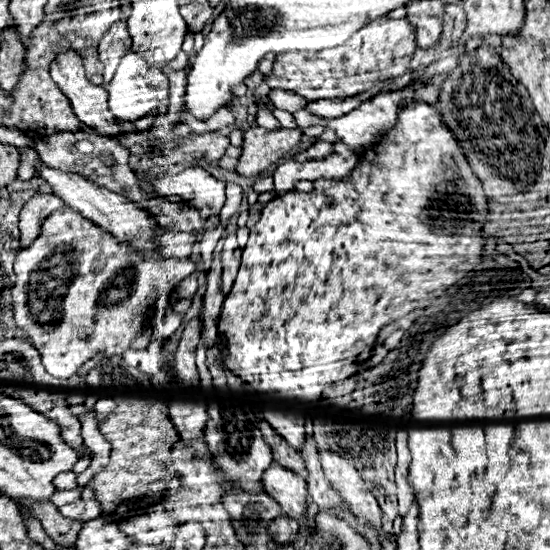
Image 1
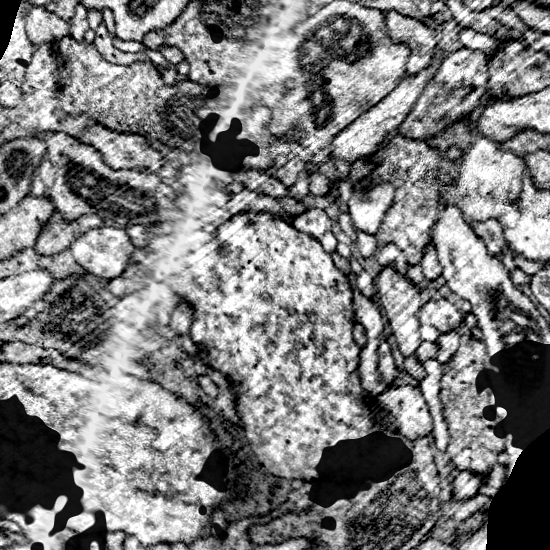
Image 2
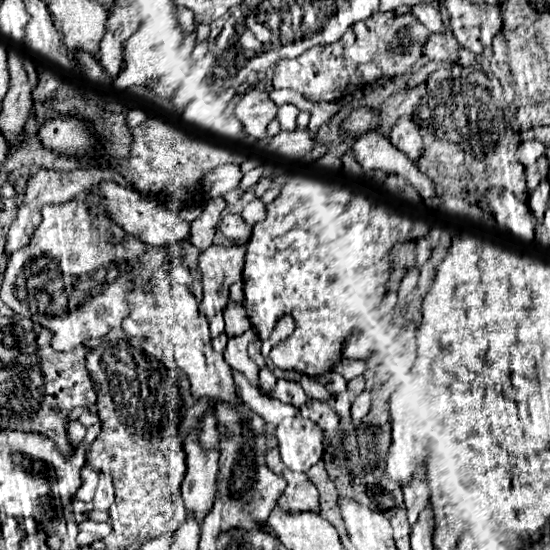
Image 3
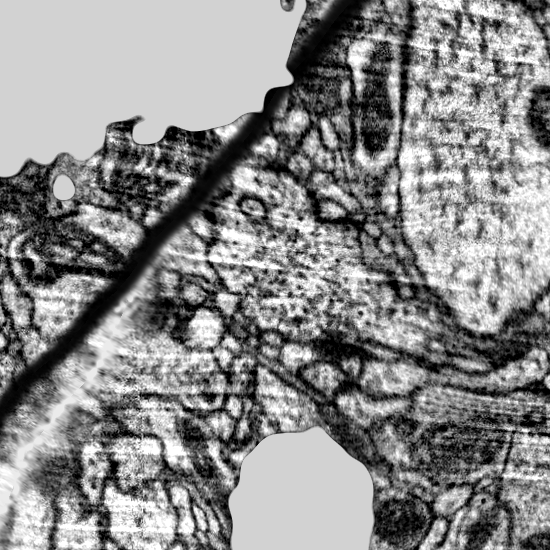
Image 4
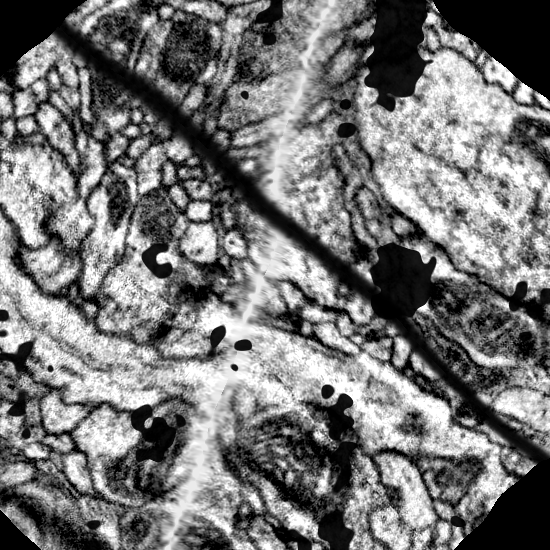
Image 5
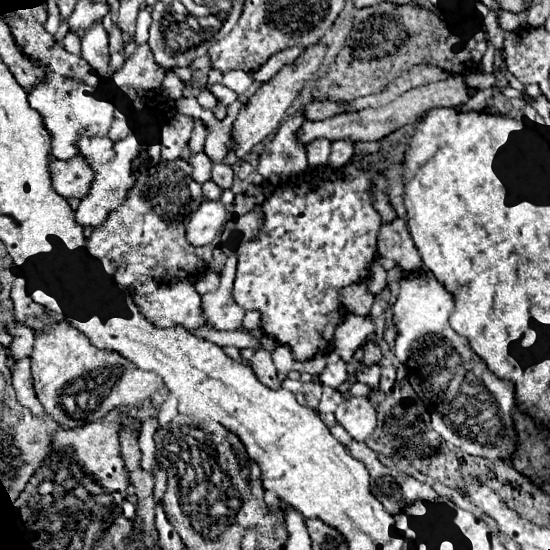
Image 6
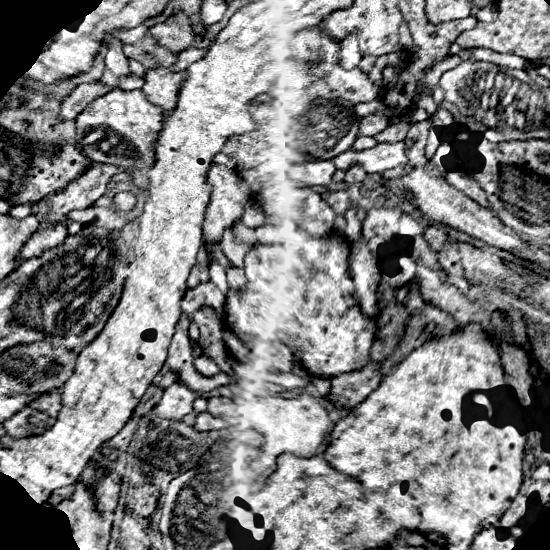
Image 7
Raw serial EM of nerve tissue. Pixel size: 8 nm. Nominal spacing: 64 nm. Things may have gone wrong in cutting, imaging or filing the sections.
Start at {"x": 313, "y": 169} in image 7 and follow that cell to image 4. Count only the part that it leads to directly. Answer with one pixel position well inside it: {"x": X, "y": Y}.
{"x": 206, "y": 329}

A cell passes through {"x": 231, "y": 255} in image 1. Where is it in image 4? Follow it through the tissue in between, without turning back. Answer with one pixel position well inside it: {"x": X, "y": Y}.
{"x": 195, "y": 294}

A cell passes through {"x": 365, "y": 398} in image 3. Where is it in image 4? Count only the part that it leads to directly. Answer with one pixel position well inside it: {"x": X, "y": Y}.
{"x": 329, "y": 134}

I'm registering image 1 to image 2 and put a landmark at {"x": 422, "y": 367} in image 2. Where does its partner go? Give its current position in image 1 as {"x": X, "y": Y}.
{"x": 317, "y": 120}

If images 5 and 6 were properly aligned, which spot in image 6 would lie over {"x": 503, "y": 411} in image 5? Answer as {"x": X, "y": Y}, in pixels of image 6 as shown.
{"x": 452, "y": 483}

